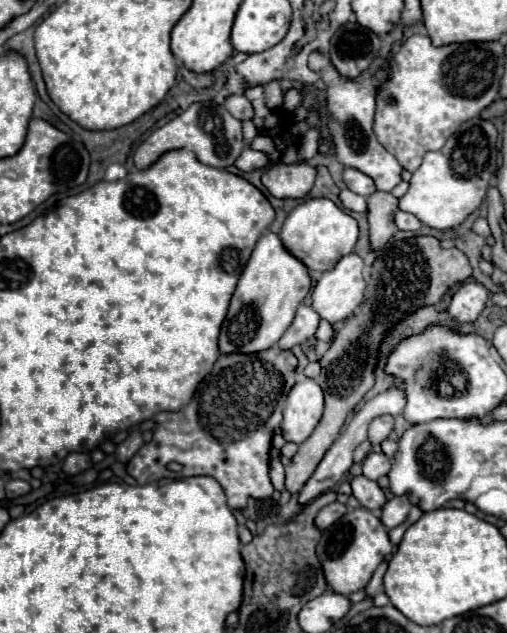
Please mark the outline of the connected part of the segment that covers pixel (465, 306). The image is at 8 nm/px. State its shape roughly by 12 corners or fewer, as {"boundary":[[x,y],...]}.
{"boundary":[[466,282],[452,296],[448,312],[460,322],[474,322],[490,292]]}

